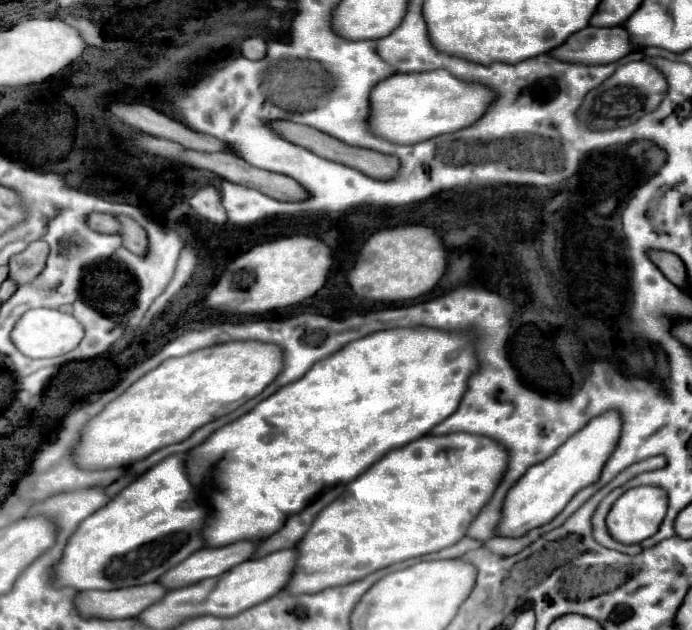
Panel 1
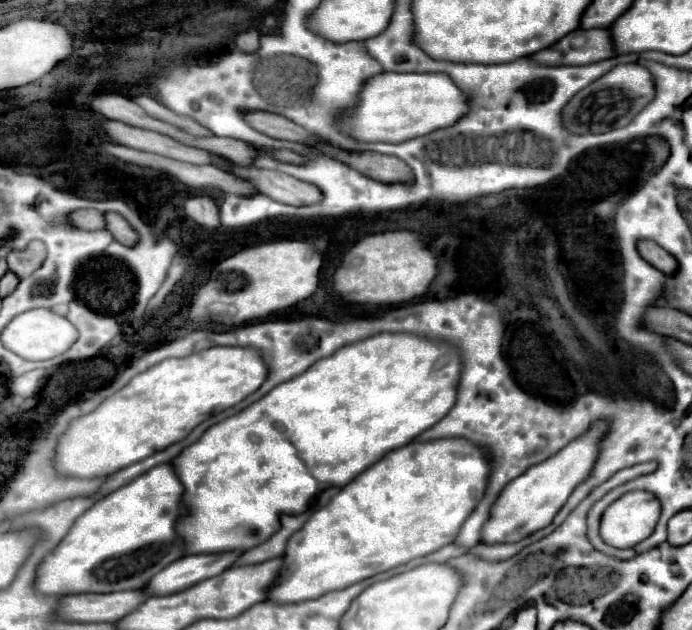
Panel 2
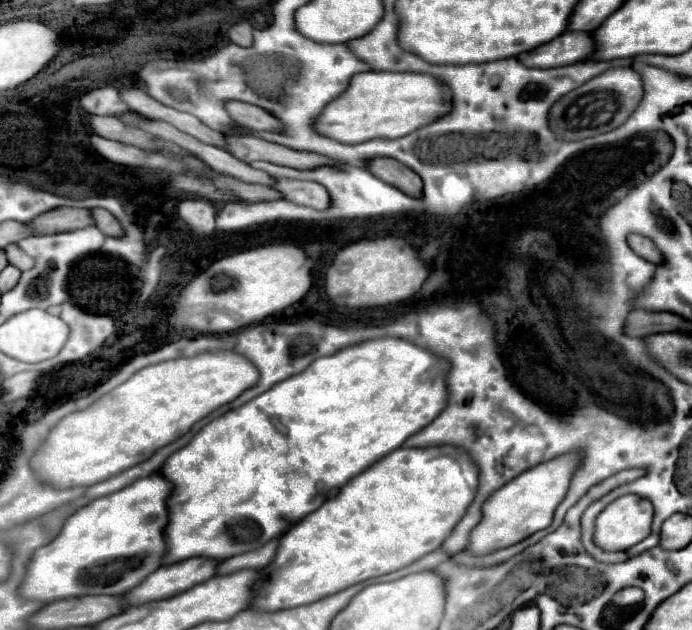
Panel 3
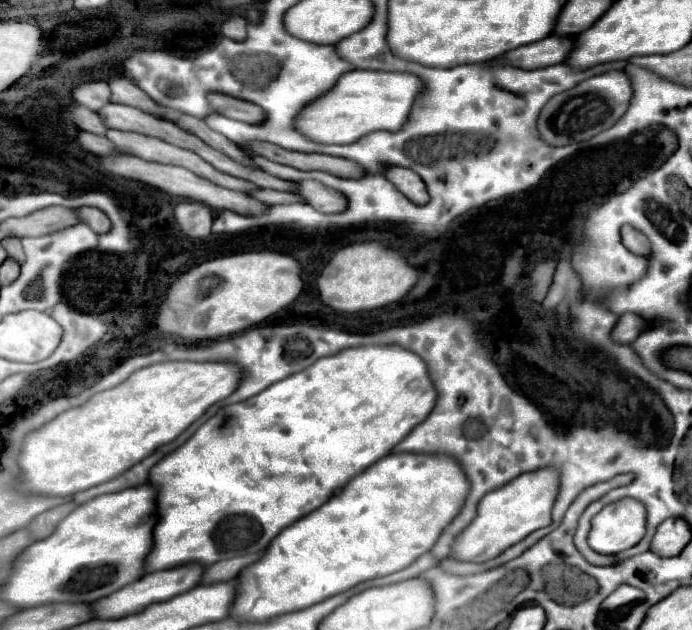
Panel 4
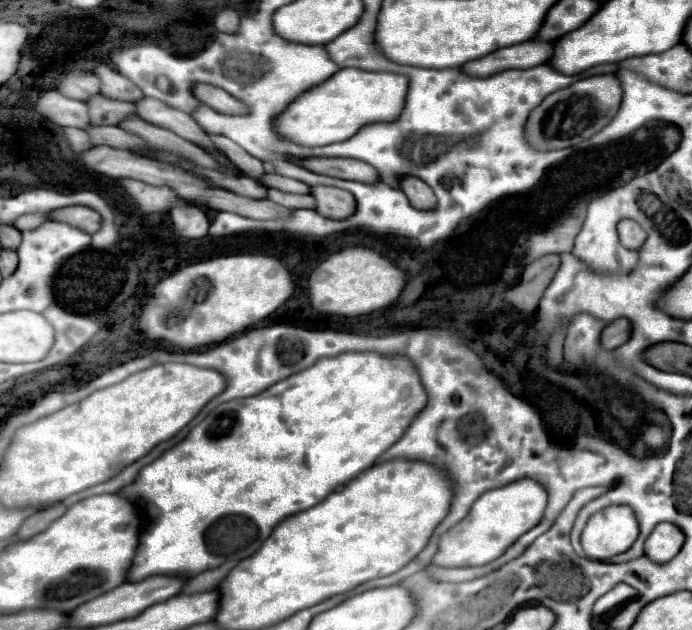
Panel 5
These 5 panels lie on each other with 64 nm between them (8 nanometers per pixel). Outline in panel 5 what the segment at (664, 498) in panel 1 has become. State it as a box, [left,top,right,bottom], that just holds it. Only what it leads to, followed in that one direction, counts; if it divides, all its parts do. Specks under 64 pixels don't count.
[582,506,638,562]

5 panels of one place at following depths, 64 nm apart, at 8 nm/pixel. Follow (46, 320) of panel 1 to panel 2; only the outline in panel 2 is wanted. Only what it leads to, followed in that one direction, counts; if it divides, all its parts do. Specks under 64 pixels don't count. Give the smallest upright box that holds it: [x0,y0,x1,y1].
[2,308,78,360]

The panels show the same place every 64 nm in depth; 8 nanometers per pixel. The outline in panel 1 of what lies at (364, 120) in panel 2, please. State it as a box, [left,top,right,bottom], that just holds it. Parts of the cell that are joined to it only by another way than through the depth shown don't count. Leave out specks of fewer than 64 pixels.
[372,70,496,144]

